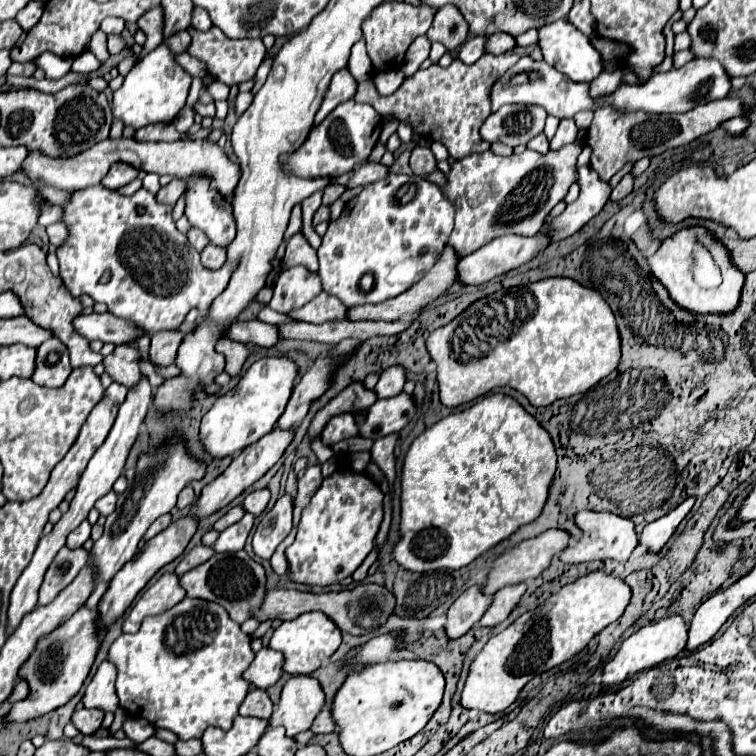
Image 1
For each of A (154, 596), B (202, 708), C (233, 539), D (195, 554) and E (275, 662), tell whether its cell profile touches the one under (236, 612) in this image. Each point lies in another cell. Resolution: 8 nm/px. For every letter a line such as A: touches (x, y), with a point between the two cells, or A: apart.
A: touches (182, 586)
B: touches (218, 604)
C: touches (229, 552)
D: touches (198, 565)
E: apart

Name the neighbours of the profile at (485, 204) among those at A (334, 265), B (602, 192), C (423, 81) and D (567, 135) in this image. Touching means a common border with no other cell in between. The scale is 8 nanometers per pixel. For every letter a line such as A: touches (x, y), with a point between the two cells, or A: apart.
A: touches (454, 213)
B: touches (578, 176)
C: touches (473, 154)
D: touches (561, 146)

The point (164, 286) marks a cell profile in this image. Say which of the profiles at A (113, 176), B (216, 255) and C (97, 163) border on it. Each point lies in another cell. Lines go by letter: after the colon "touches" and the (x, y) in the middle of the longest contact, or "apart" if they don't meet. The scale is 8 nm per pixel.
A: touches (107, 188)
B: touches (206, 267)
C: touches (86, 187)

